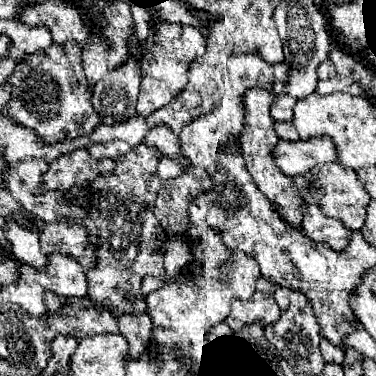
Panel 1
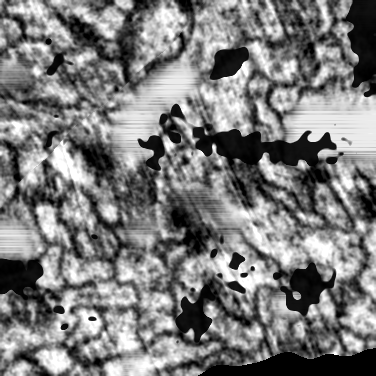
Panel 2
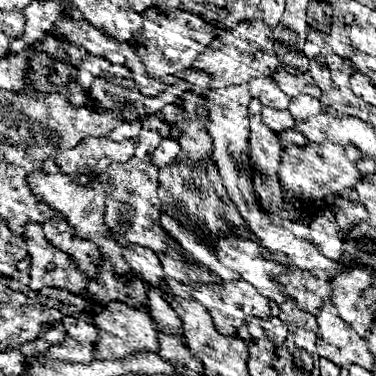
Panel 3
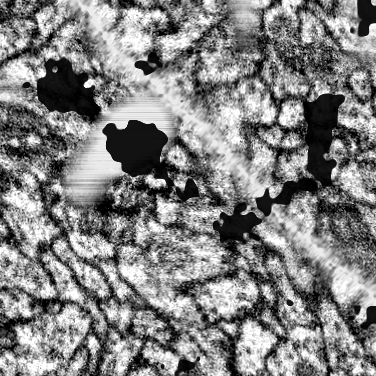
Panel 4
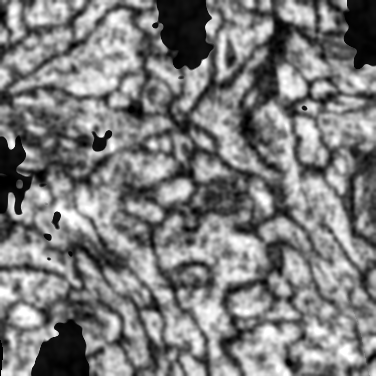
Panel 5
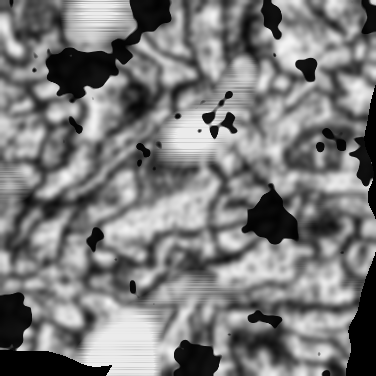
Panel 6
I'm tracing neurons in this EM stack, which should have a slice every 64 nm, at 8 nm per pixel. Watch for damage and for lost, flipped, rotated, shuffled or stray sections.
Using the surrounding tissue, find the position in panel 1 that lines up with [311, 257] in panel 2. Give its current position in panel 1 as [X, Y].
[295, 266]

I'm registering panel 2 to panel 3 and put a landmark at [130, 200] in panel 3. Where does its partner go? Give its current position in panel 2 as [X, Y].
[141, 194]

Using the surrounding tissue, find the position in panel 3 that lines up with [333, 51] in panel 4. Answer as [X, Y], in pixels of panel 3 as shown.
[331, 58]

